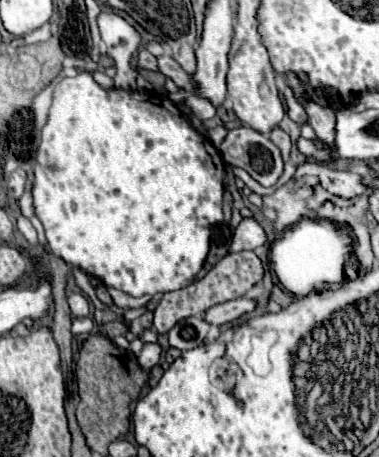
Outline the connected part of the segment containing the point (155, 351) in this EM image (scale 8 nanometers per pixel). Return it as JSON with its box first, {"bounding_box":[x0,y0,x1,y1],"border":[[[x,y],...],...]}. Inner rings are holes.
{"bounding_box":[138,344,160,372],"border":[[[144,344],[144,348],[142,348],[142,352],[140,352],[140,356],[138,356],[138,364],[146,370],[146,372],[150,372],[156,364],[160,362],[160,344]]]}

